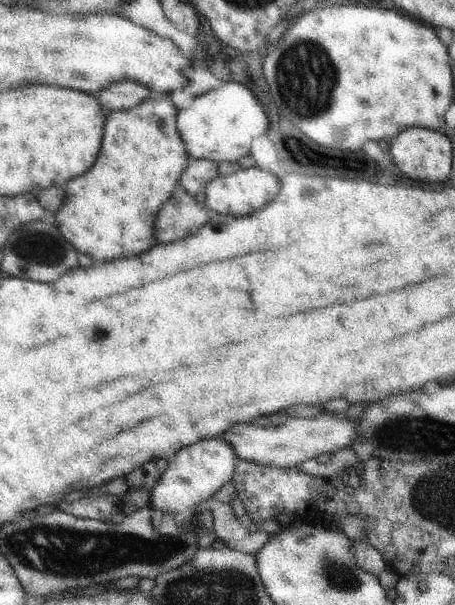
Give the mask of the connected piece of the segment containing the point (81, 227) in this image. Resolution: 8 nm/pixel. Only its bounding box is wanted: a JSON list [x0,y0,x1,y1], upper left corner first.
[55,94,190,261]

